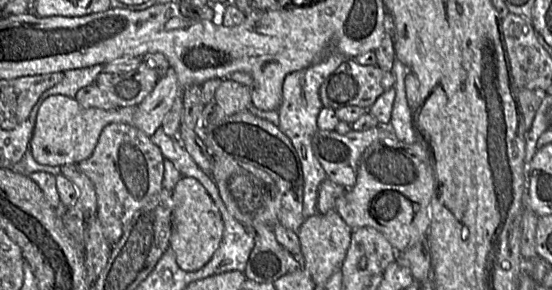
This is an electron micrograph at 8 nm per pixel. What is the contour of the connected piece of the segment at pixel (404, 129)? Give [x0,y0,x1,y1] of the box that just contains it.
[390,58,419,144]

